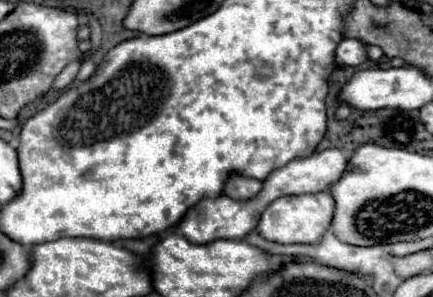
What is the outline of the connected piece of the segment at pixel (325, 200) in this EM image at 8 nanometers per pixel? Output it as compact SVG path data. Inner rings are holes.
M328 191L314 195L288 195L272 201L256 225L256 233L276 243L318 243L322 233L330 227L334 215L334 199Z

